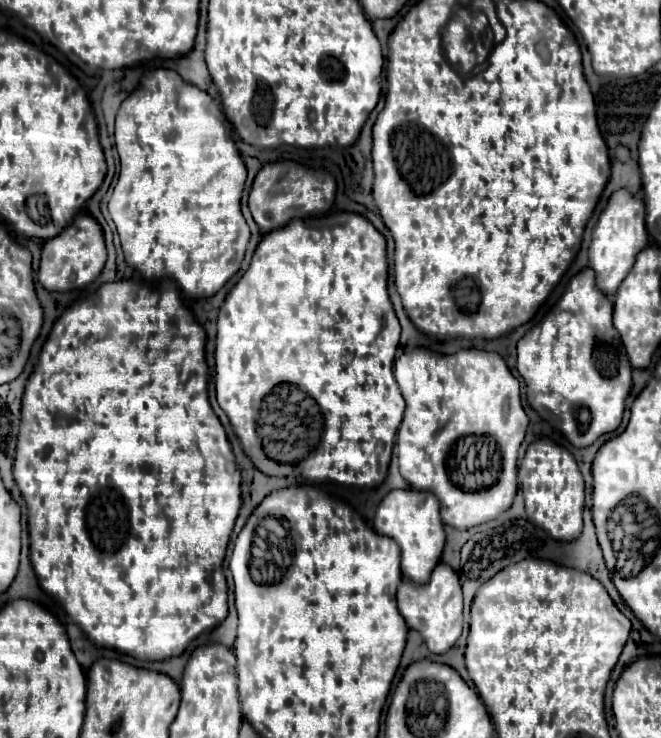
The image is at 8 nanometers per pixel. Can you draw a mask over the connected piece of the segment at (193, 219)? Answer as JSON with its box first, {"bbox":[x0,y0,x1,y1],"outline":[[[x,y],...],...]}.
{"bbox":[108,68,250,298],"outline":[[[156,68],[152,72],[146,72],[140,80],[140,86],[122,102],[118,114],[116,114],[116,150],[120,156],[120,176],[118,182],[114,186],[112,198],[108,202],[108,212],[116,224],[116,230],[120,234],[120,244],[124,250],[124,258],[126,264],[130,264],[132,268],[136,268],[138,272],[142,272],[148,280],[156,280],[156,278],[172,278],[178,282],[178,286],[182,288],[182,292],[186,292],[188,296],[196,296],[196,298],[210,298],[214,296],[238,270],[240,264],[244,260],[244,252],[250,240],[250,228],[240,212],[240,198],[244,192],[244,184],[246,184],[246,166],[242,156],[238,154],[234,140],[230,136],[230,124],[226,120],[226,116],[222,114],[218,102],[214,102],[204,90],[196,88],[194,84],[188,84],[182,80],[182,76],[174,70],[168,68]]]}

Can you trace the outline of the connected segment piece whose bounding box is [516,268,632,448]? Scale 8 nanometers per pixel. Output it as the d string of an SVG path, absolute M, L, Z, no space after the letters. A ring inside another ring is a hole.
M592 268L578 272L544 320L520 338L516 368L526 380L530 406L560 428L576 448L590 446L598 436L618 428L632 386L632 366L622 350L620 334L612 326L612 302L596 288ZM596 340L618 346L618 372L612 378L602 376L594 366L592 350Z

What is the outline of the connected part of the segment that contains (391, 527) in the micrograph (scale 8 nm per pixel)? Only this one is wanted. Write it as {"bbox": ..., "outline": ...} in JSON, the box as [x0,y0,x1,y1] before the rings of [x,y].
{"bbox":[374,488,444,584],"outline":[[[414,488],[390,490],[380,502],[374,516],[374,530],[382,536],[390,536],[402,548],[402,574],[416,584],[424,584],[430,572],[440,562],[444,548],[444,526],[440,518],[440,502],[432,492],[422,492]]]}

